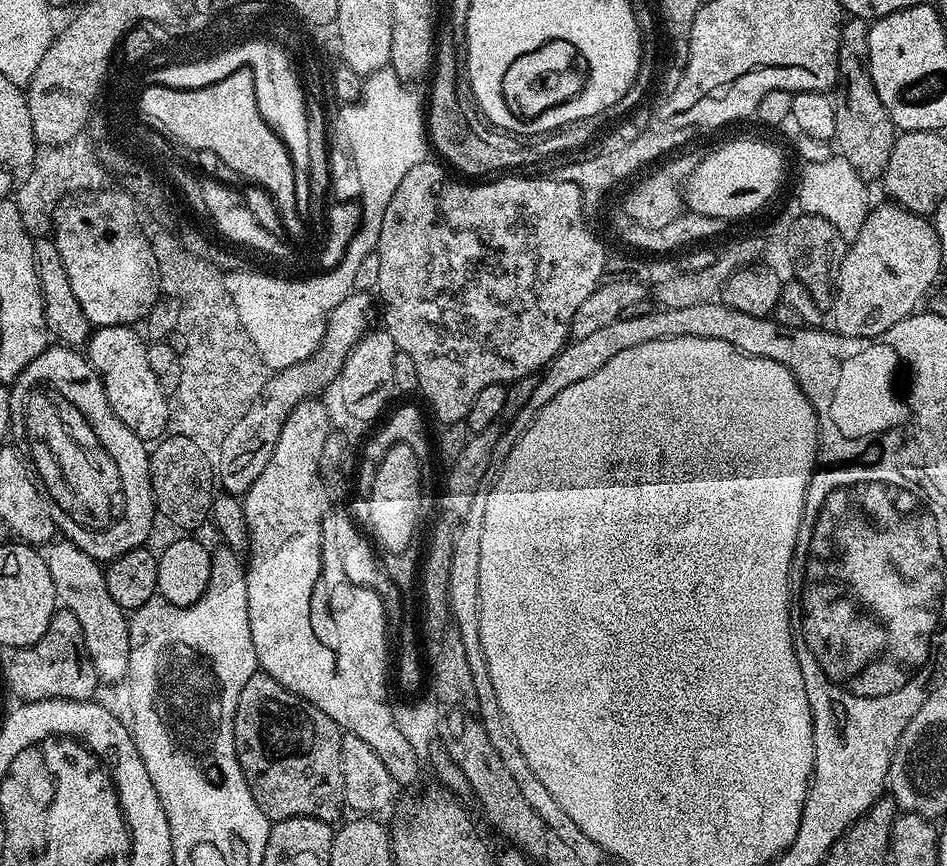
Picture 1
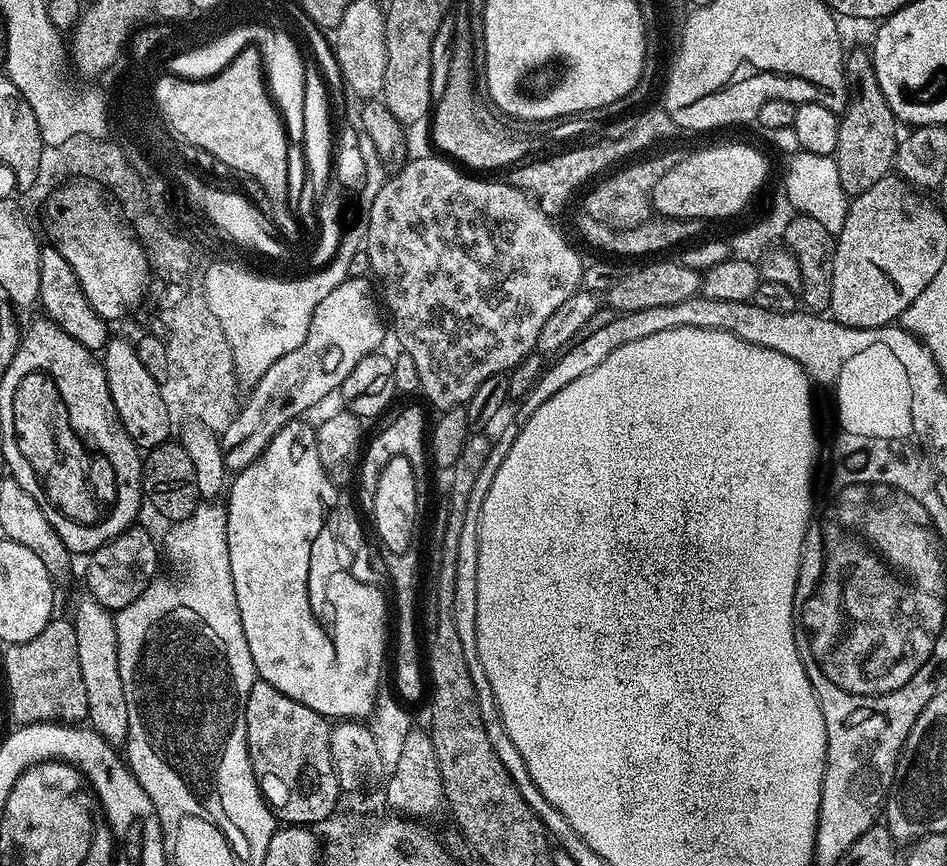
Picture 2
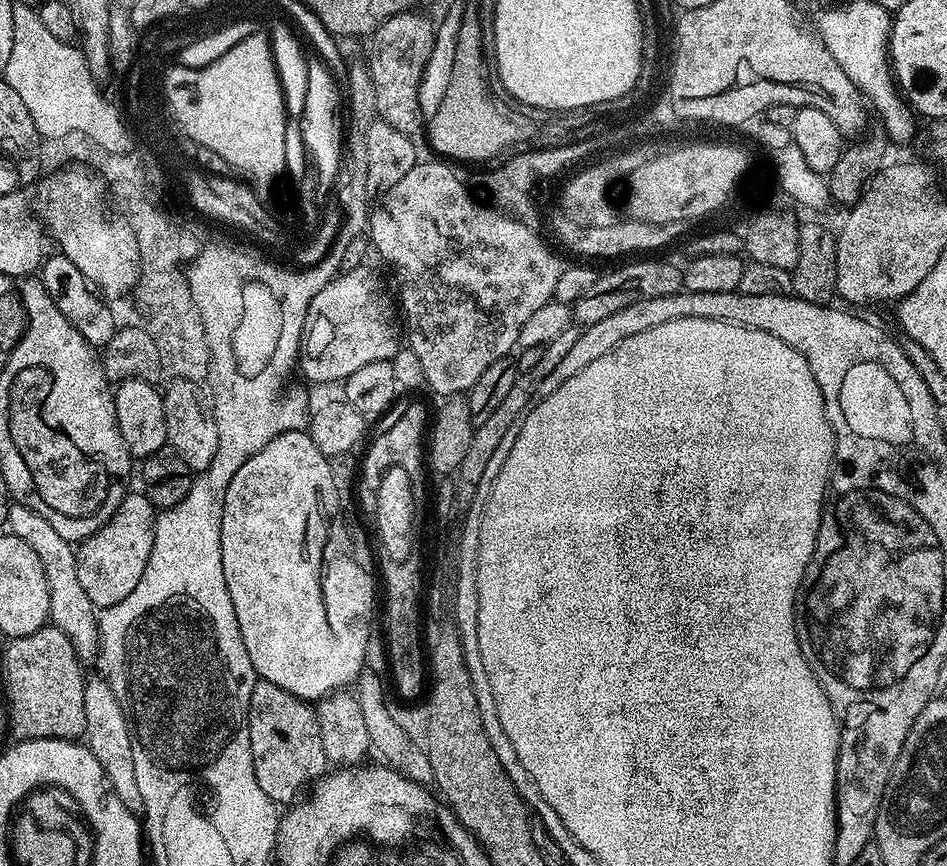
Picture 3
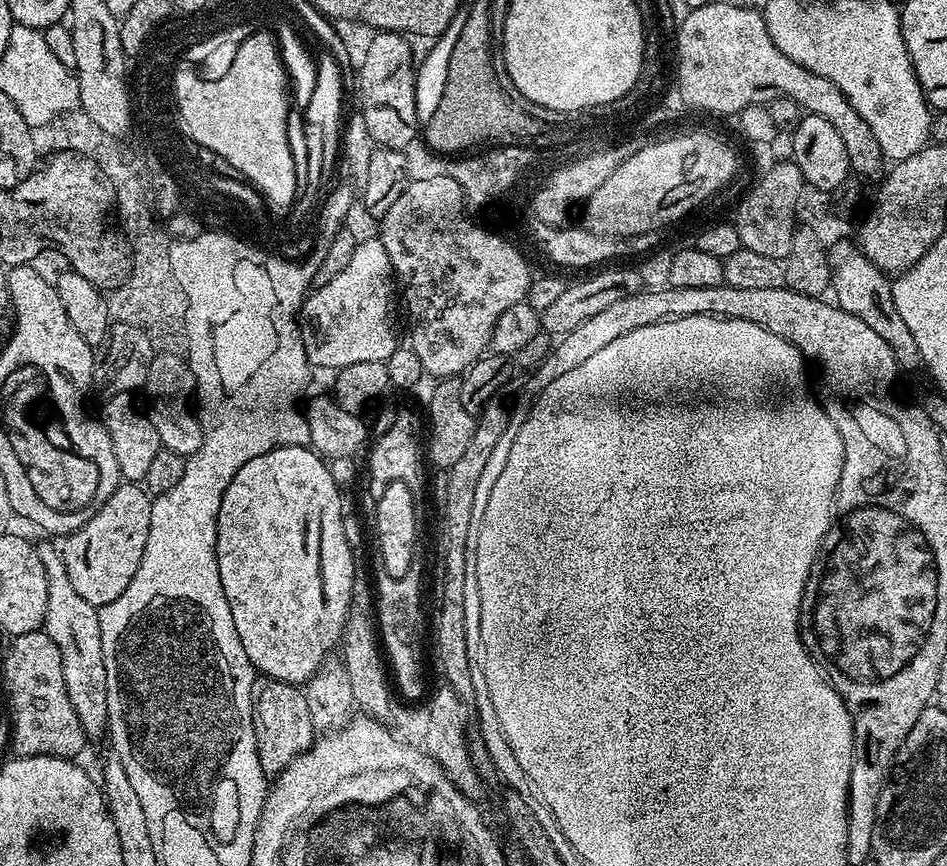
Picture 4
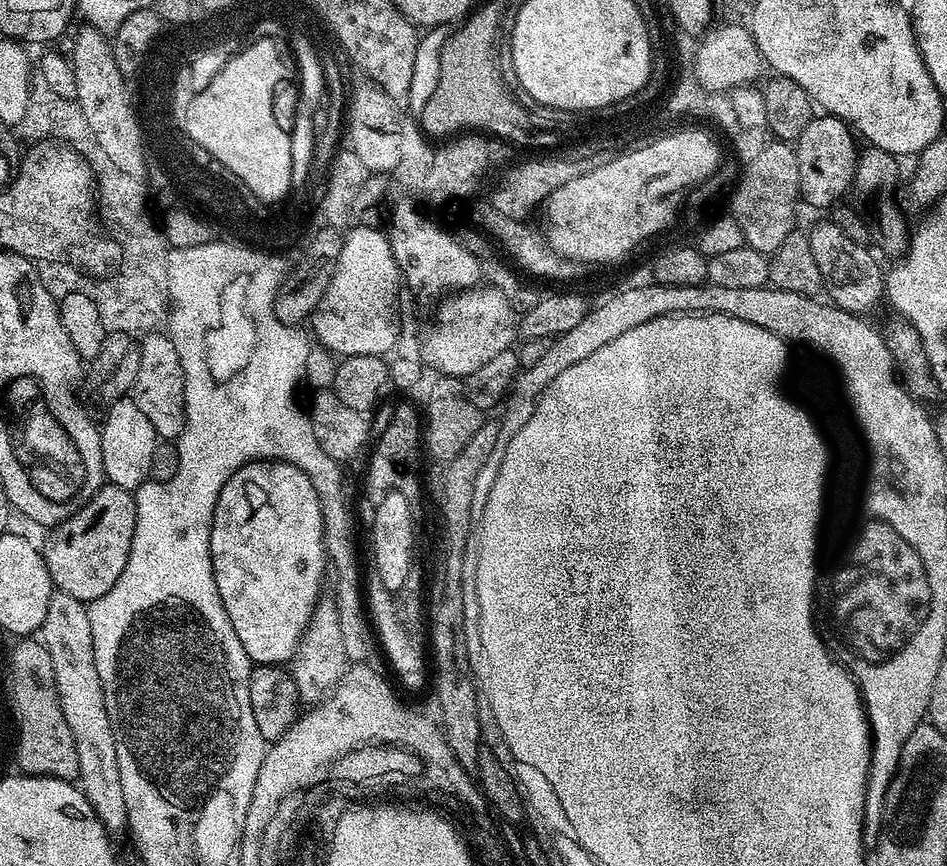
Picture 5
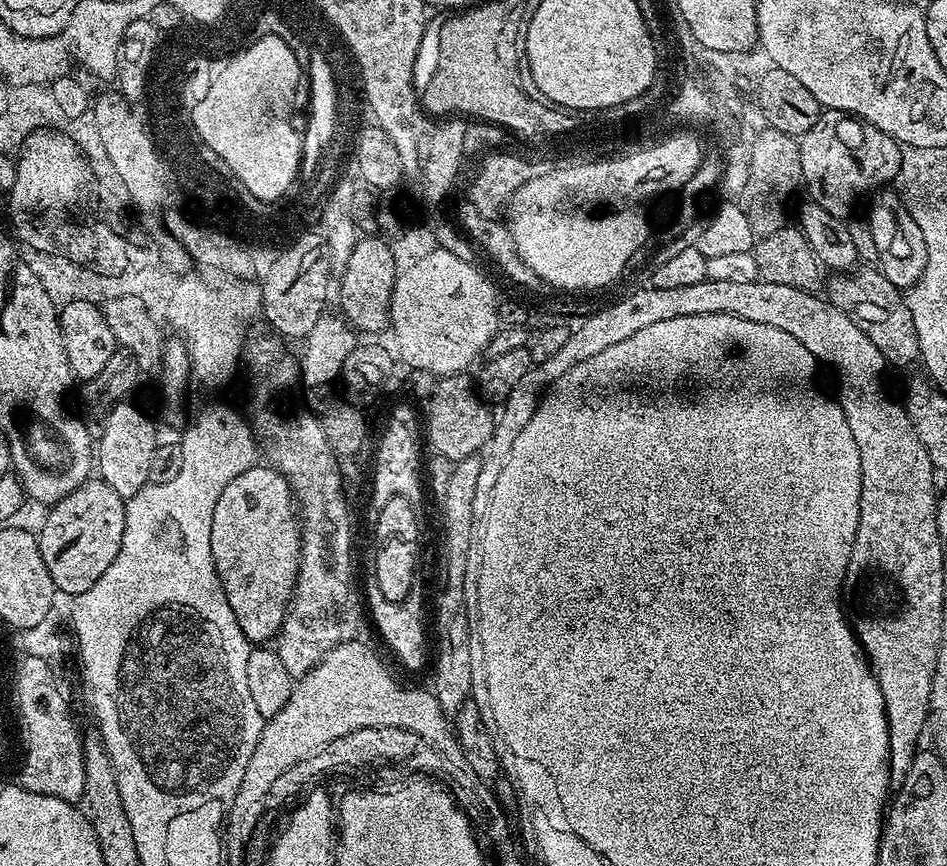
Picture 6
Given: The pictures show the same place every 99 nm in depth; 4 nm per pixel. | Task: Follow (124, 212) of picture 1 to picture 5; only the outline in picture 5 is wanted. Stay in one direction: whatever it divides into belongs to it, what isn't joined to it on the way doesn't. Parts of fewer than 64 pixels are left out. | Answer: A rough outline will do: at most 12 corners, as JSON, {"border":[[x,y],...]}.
{"border":[[66,146],[23,153],[7,188],[28,259],[111,277],[90,170]]}

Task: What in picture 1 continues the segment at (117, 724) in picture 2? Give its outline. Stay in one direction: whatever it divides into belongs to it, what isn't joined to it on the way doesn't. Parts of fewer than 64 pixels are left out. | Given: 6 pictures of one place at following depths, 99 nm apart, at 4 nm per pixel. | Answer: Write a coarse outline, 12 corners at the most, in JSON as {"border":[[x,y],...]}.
{"border":[[60,538],[44,554],[101,681],[123,681],[129,617],[101,563]]}

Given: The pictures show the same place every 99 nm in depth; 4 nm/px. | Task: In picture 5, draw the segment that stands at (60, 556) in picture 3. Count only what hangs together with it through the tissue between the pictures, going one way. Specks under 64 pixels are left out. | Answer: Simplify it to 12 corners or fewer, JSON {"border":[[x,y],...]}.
{"border":[[53,591],[38,636],[78,750],[78,787],[127,833],[88,604]]}

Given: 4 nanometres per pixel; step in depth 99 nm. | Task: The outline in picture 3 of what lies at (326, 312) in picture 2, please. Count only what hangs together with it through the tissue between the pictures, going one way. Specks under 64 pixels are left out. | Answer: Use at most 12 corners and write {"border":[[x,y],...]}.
{"border":[[343,271],[311,299],[298,370],[341,383],[399,347],[377,274]]}

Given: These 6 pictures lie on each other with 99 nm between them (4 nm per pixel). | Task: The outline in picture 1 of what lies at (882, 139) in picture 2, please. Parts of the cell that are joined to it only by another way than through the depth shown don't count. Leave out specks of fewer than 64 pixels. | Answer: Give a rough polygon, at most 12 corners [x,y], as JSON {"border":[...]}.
{"border":[[869,21],[840,25],[835,147],[865,182],[898,135],[872,81]]}

